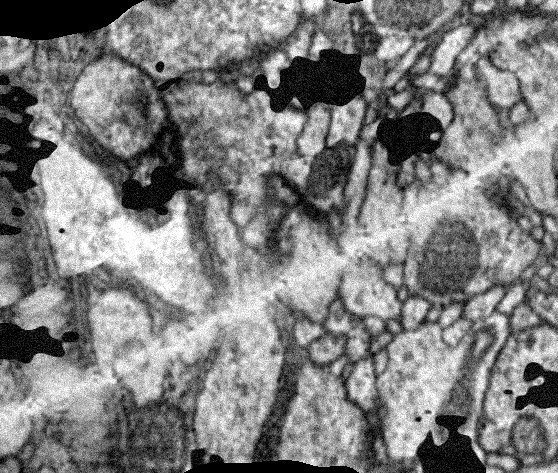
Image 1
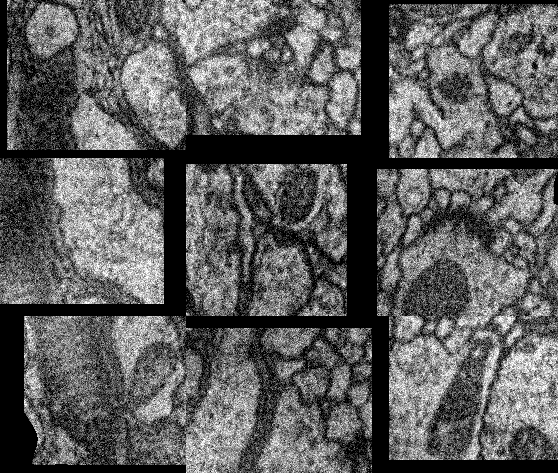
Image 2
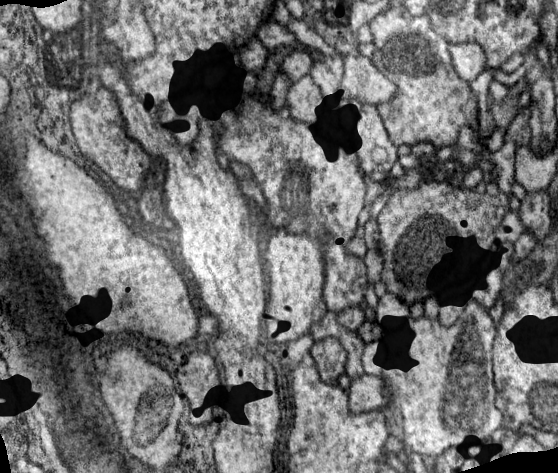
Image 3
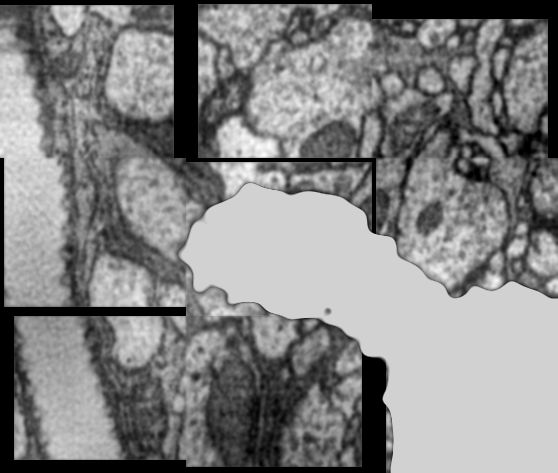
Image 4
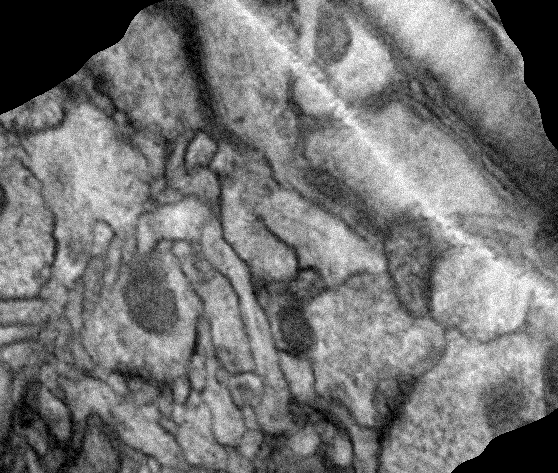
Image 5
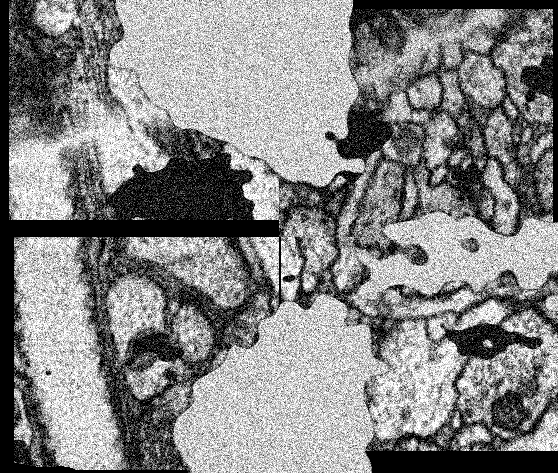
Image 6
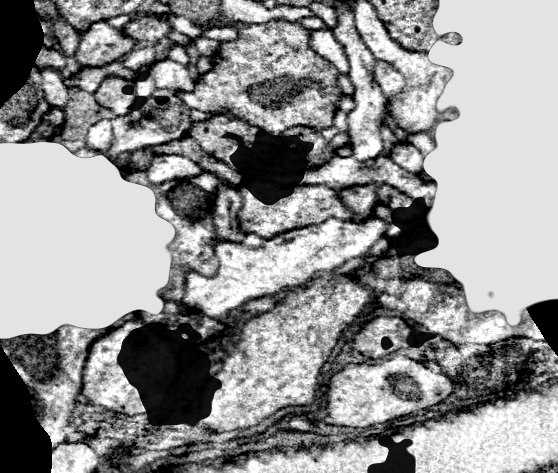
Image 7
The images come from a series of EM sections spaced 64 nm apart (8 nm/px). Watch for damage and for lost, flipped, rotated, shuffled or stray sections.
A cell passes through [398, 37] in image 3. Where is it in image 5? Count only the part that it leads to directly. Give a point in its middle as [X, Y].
[196, 444]

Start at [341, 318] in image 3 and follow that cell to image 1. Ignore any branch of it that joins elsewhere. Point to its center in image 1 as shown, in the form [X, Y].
[373, 325]

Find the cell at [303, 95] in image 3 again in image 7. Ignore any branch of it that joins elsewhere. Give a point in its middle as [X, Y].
[162, 167]

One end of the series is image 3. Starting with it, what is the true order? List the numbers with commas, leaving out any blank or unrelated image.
3, 2, 1, 5, 6, 7, 4

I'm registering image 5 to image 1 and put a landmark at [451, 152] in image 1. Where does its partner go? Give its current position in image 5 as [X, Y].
[198, 404]

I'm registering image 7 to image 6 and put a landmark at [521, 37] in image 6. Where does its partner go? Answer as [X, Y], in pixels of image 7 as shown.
[64, 8]

